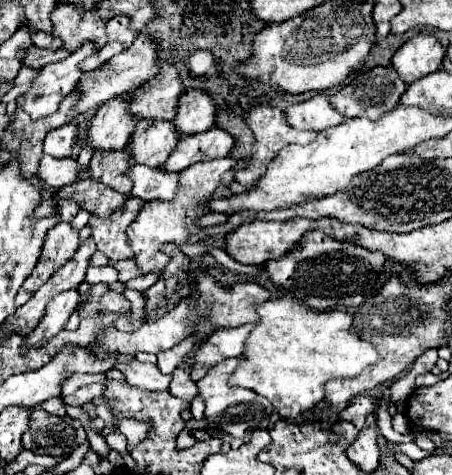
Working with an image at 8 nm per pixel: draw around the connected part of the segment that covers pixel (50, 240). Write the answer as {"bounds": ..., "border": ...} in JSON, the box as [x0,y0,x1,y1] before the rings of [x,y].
{"bounds":[16,222,78,306],"border":[[[60,222],[44,238],[44,248],[42,248],[42,258],[38,266],[32,270],[30,278],[22,284],[16,306],[26,304],[34,292],[52,276],[60,266],[64,266],[74,252],[78,250],[78,230],[74,230],[68,222]]]}

